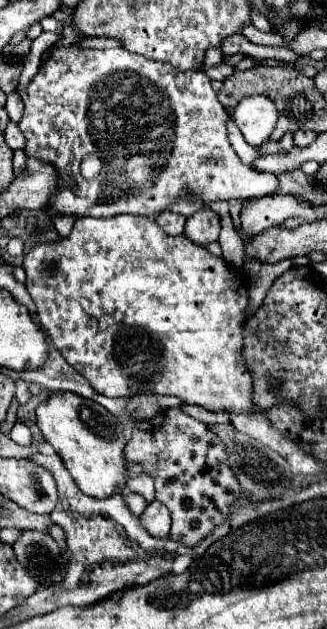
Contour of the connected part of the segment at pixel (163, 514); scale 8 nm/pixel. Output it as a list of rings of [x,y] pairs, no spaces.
[[[160,501],[148,503],[144,513],[138,517],[140,525],[152,535],[152,537],[166,537],[170,531],[170,513]]]

